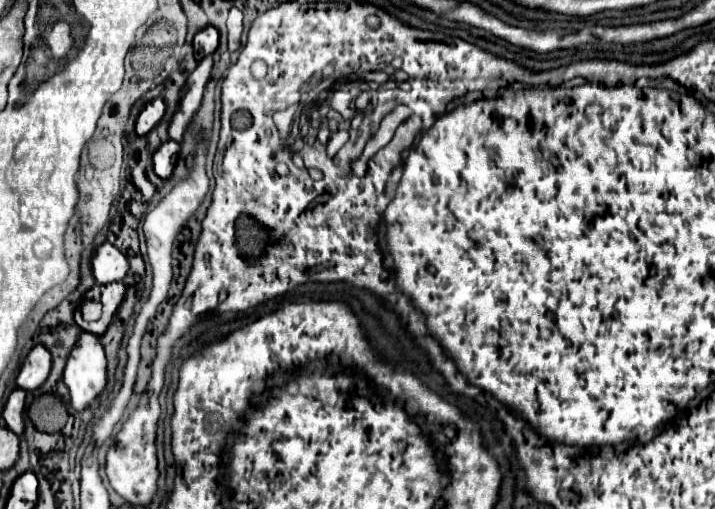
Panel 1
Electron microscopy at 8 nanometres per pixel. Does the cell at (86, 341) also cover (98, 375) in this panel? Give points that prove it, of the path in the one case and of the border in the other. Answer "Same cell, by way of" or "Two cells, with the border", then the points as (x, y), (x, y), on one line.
Same cell, by way of (85, 359)

